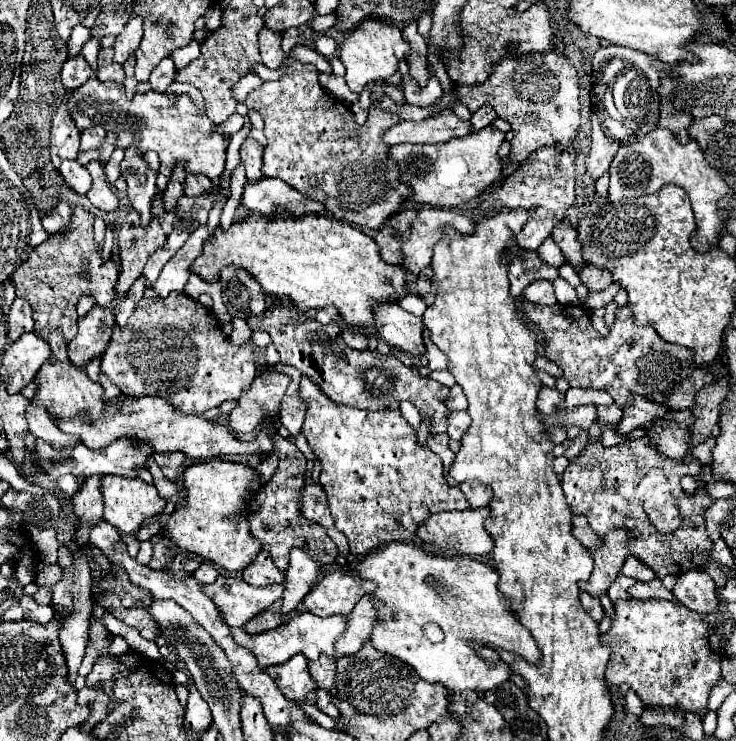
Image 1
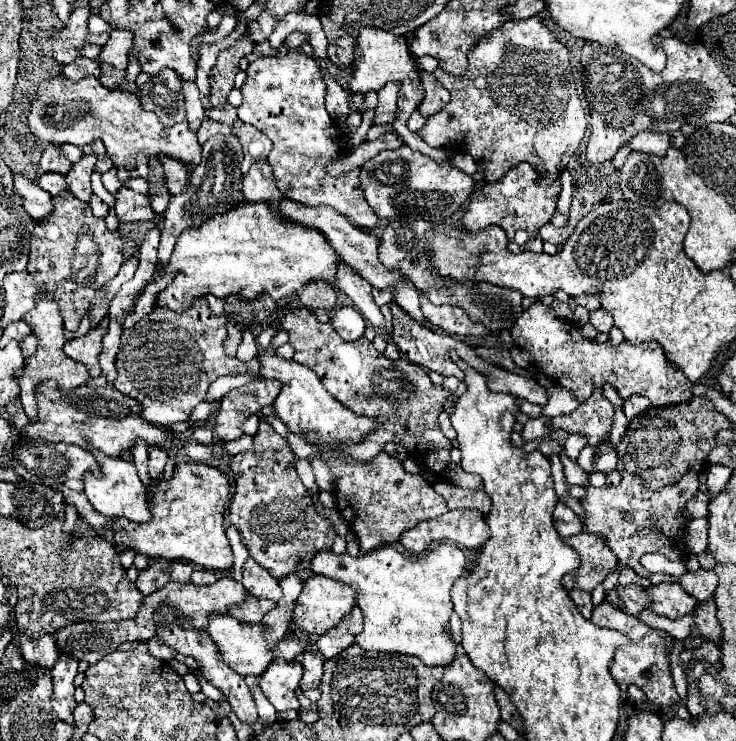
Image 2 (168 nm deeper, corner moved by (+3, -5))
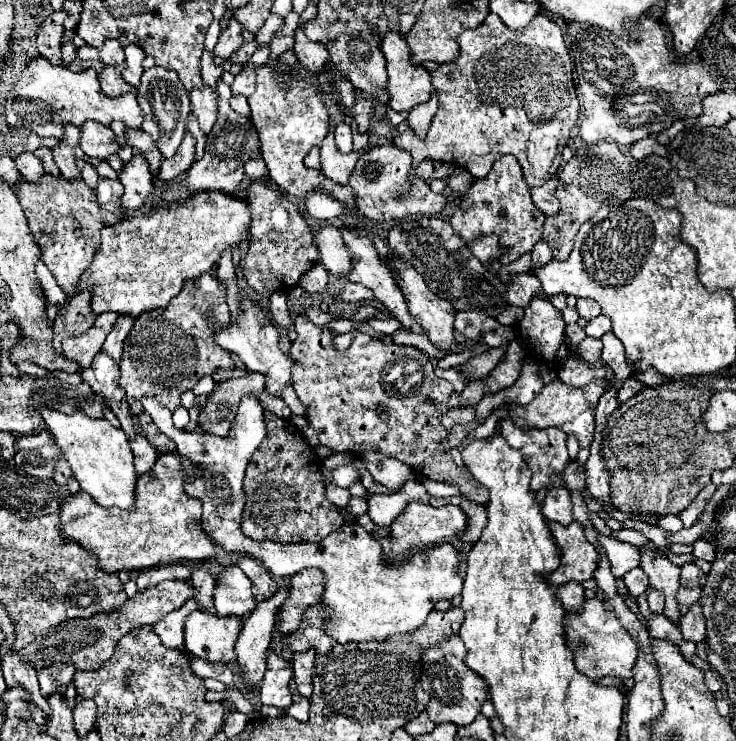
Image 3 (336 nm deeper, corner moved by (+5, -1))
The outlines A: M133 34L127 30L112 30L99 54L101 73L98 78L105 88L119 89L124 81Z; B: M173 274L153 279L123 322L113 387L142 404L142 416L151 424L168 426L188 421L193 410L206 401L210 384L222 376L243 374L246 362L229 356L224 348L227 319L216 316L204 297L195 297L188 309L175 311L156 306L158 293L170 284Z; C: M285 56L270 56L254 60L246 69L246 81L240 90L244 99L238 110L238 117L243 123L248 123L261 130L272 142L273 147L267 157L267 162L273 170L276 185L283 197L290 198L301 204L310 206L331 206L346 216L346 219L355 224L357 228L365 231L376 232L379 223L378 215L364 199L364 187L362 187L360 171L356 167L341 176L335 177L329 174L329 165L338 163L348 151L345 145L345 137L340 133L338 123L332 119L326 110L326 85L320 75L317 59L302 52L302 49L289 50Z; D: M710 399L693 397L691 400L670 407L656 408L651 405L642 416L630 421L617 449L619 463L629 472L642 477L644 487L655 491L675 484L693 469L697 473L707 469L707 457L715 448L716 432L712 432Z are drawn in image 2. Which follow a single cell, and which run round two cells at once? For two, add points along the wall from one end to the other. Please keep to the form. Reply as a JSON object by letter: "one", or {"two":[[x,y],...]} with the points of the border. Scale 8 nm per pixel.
{"A":{"two":[[100,62],[108,63],[124,71]]},"B":{"two":[[155,305],[138,321],[130,327],[123,329]]},"C":"one","D":"one"}

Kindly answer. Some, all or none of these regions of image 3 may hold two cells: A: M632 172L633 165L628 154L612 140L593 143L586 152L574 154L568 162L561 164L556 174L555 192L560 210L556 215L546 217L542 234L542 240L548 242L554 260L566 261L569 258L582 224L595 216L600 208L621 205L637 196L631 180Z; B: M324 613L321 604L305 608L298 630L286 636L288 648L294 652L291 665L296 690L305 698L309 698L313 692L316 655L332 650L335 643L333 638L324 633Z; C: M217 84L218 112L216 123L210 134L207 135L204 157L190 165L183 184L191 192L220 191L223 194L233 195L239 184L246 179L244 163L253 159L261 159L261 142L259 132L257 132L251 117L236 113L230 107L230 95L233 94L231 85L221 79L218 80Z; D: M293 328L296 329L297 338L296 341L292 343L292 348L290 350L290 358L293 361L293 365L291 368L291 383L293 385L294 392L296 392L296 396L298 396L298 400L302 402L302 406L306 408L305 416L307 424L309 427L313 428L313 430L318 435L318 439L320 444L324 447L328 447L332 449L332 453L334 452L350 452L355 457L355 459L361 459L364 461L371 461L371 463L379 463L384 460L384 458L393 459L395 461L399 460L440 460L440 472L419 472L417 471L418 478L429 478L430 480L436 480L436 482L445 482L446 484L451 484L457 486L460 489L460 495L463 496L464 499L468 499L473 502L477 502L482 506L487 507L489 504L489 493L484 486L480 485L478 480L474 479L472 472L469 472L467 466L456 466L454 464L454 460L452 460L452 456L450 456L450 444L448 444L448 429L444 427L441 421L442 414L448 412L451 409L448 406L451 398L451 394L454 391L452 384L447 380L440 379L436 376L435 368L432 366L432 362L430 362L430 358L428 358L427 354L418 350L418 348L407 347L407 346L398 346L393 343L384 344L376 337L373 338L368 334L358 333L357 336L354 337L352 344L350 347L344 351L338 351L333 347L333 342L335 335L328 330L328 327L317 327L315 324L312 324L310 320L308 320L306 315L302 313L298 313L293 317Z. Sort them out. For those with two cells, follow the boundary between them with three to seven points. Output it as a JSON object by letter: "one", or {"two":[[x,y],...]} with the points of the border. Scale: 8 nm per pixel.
{"A":"one","B":{"two":[[294,653],[310,647],[316,654]]},"C":"one","D":"one"}

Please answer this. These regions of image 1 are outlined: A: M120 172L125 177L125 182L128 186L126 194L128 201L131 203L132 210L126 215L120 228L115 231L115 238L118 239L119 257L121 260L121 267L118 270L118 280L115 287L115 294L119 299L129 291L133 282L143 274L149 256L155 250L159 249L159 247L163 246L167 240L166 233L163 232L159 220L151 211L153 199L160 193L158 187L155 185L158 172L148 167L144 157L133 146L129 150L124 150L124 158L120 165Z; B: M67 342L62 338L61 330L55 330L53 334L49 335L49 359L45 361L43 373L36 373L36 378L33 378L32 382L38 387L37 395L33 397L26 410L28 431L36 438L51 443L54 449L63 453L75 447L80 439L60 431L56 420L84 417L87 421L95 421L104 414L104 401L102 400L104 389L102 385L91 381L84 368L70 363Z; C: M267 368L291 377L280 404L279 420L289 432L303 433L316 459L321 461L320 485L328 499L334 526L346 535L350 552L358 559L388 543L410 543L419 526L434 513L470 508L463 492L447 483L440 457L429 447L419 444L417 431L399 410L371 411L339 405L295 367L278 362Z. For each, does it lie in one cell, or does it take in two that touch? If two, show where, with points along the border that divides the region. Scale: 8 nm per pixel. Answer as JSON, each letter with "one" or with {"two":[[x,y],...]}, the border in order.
{"A":{"two":[[132,210],[139,215],[140,221],[146,227],[154,216]]},"B":"one","C":{"two":[[302,375],[296,390],[296,394],[305,404],[300,431]]}}

